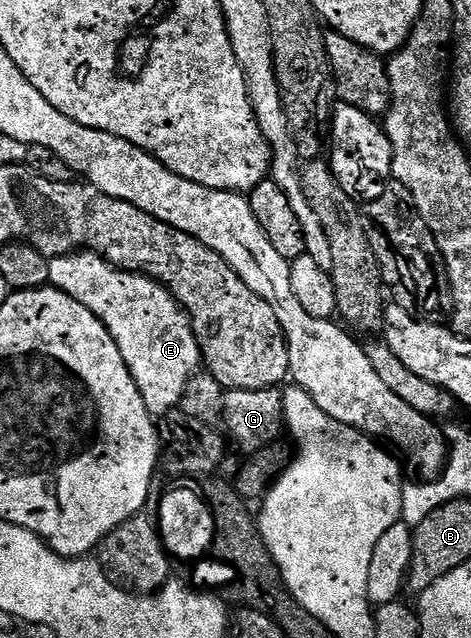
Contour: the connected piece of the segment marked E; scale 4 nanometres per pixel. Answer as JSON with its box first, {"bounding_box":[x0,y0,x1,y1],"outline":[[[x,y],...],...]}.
{"bounding_box":[48,250,202,418],"outline":[[[81,250],[71,256],[54,256],[48,265],[48,284],[70,294],[74,302],[82,302],[110,330],[110,338],[122,350],[122,362],[126,362],[146,410],[154,418],[163,418],[179,409],[187,383],[202,368],[200,347],[184,307],[157,280],[115,268],[96,252]]]}

